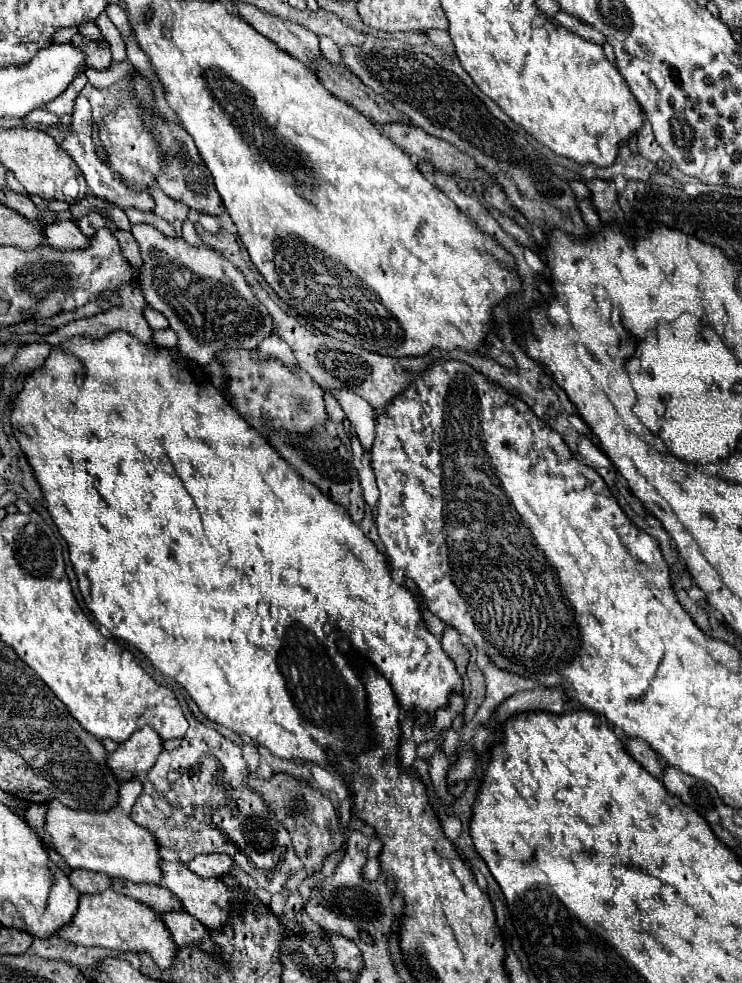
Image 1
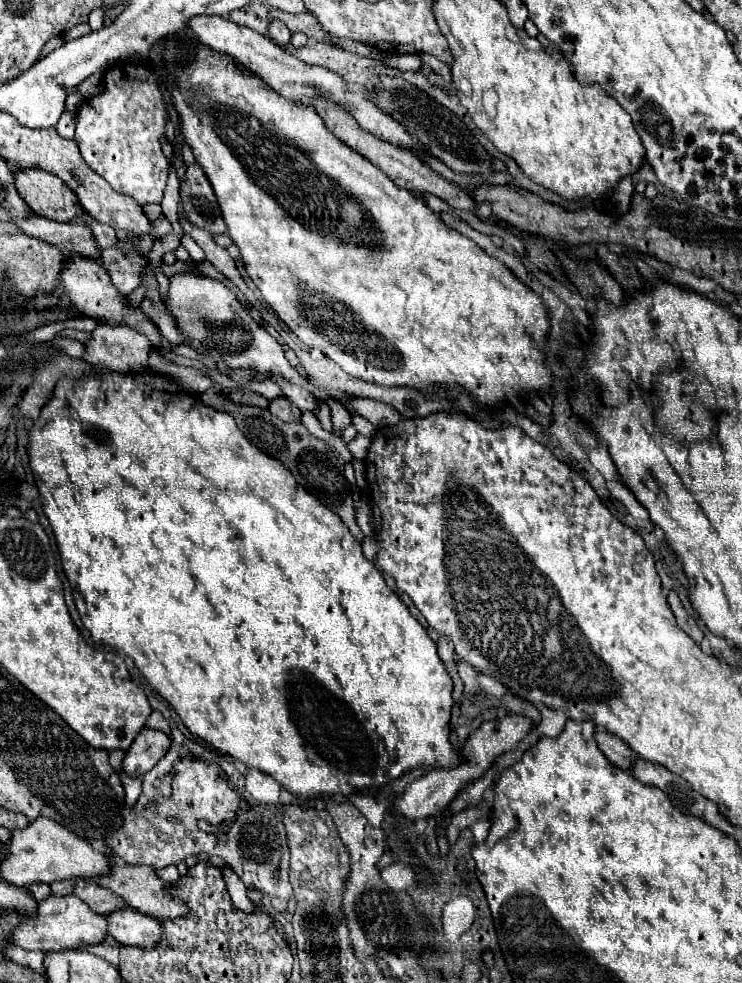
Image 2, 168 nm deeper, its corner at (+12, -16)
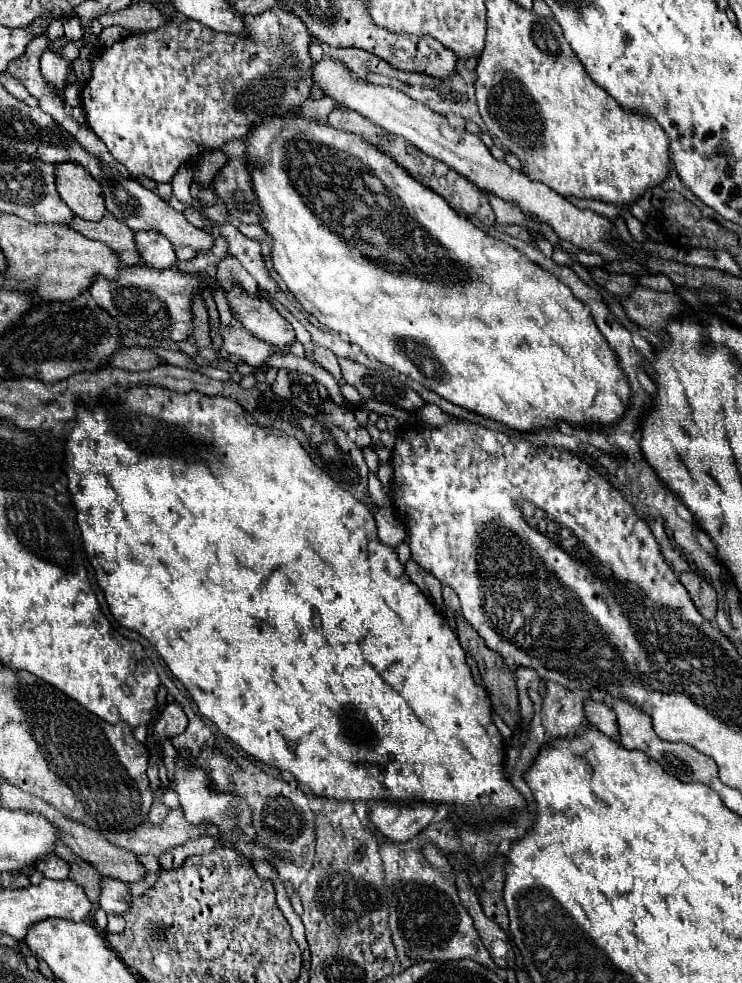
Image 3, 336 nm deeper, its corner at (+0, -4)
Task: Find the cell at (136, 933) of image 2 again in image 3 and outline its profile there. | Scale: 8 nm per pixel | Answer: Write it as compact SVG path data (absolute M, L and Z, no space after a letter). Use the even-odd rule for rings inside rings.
M100 878L100 908L104 908L104 912L116 912L116 914L124 914L128 910L128 904L132 900L132 896L128 896L128 888L124 882L116 880L116 878Z

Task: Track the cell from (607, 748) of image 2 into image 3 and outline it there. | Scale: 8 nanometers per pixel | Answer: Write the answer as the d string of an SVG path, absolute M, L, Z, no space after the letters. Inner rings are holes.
M584 700L584 712L588 722L604 732L606 736L618 740L618 728L616 728L616 716L614 712L604 704L604 702L594 702L594 700Z

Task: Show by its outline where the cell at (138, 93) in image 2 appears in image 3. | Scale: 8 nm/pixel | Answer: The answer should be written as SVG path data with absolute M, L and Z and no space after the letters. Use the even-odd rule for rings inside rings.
M270 8L270 10L262 12L260 16L242 14L242 20L244 20L244 26L248 28L248 38L236 36L236 34L216 32L216 30L206 28L204 24L200 24L196 20L186 20L182 24L176 24L176 22L164 24L164 26L152 30L152 32L130 34L124 40L114 42L108 48L102 48L94 56L94 60L92 60L92 78L82 88L82 108L84 108L84 114L86 114L86 124L108 146L112 156L120 164L124 164L128 168L132 178L148 176L154 182L170 182L172 176L176 174L176 170L182 164L194 164L198 154L202 154L206 150L218 150L230 140L244 138L260 122L260 118L256 118L258 114L266 112L266 116L286 116L288 112L298 112L300 106L310 98L310 90L312 90L312 60L310 60L310 50L308 48L310 48L312 38L308 34L306 26L302 24L302 20L298 16L294 16L294 14L290 14L290 12L280 10L280 8Z

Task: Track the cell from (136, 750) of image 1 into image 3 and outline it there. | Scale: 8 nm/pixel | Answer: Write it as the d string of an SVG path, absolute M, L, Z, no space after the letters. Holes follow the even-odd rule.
M172 702L164 708L160 714L156 726L154 726L154 736L156 740L164 742L166 738L174 738L186 730L186 714L178 702Z

